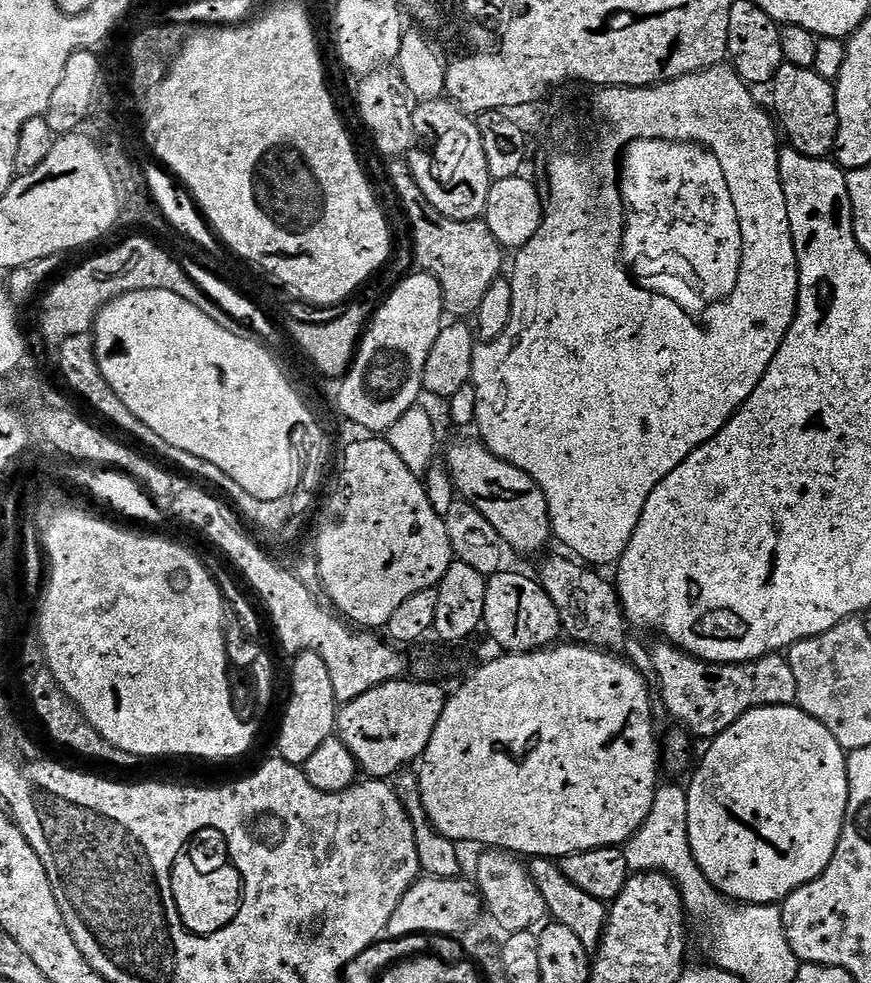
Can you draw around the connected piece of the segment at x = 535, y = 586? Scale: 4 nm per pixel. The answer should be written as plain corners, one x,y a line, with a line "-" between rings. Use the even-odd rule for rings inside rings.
501,570
487,577
486,606
483,627
488,628
494,643
508,654
539,652
555,645
561,639
562,629
558,606
550,602
550,594
540,585
539,579
523,576
520,572

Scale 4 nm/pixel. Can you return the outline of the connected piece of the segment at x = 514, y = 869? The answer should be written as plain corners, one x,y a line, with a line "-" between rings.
488,850
483,853
485,856
476,864
476,876
474,883
482,897
483,907
492,915
492,920
500,928
505,928
505,933
527,932
545,923
548,916
546,898
542,898
542,890
534,886
529,865
523,859
517,858
511,852
503,850

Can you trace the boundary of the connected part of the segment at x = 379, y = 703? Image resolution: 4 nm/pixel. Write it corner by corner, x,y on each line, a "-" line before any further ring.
415,678
387,680
339,709
336,732
365,777
395,777
423,757
448,701
446,692
437,684

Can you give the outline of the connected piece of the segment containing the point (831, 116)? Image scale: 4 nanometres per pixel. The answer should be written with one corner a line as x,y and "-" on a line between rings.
785,63
778,70
775,80
770,85
772,100
776,103
775,115
783,135
788,135
787,143
796,148
804,156
827,157
836,147
838,134
838,114
836,113
836,89
833,81
822,78
811,68
799,68

